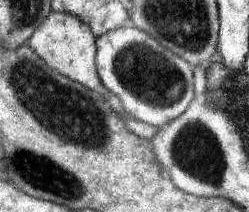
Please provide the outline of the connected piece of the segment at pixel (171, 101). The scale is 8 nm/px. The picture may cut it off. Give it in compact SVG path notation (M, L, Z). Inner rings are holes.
M125 23L98 38L95 62L104 88L113 94L113 103L123 115L150 126L172 124L191 106L195 94L194 68L183 57L164 48L155 37Z

